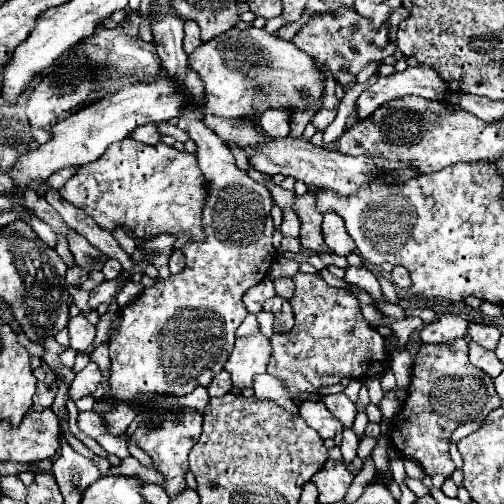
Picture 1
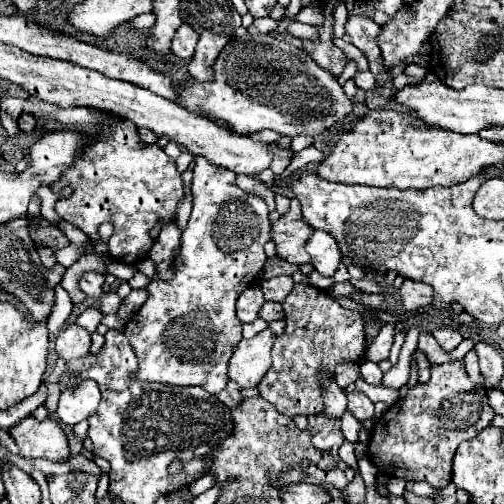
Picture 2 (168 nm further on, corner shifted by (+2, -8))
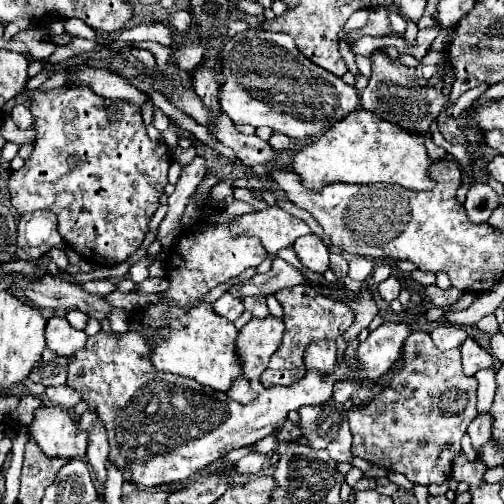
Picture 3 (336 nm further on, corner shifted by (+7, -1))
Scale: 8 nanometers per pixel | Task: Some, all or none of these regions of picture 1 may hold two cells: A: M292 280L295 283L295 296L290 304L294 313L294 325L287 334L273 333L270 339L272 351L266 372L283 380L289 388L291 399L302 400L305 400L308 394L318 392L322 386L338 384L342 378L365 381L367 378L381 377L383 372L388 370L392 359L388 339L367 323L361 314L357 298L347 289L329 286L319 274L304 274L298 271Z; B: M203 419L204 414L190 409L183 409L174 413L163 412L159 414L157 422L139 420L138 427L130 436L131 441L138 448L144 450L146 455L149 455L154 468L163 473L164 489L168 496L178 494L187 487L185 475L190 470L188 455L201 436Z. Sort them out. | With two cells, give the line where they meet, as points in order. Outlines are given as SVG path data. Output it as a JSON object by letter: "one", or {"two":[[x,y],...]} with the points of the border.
{"A":"one","B":"one"}

